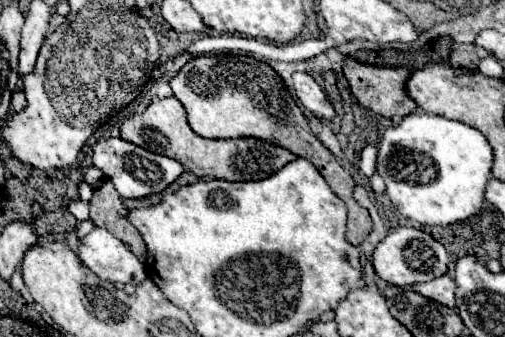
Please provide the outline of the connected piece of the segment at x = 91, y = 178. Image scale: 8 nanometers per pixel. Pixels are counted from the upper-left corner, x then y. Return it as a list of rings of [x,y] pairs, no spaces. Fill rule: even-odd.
[[[90,168],[90,170],[86,170],[86,174],[84,174],[84,180],[92,186],[92,188],[100,188],[102,186],[102,182],[104,182],[104,174],[102,172],[98,172],[98,168]]]

